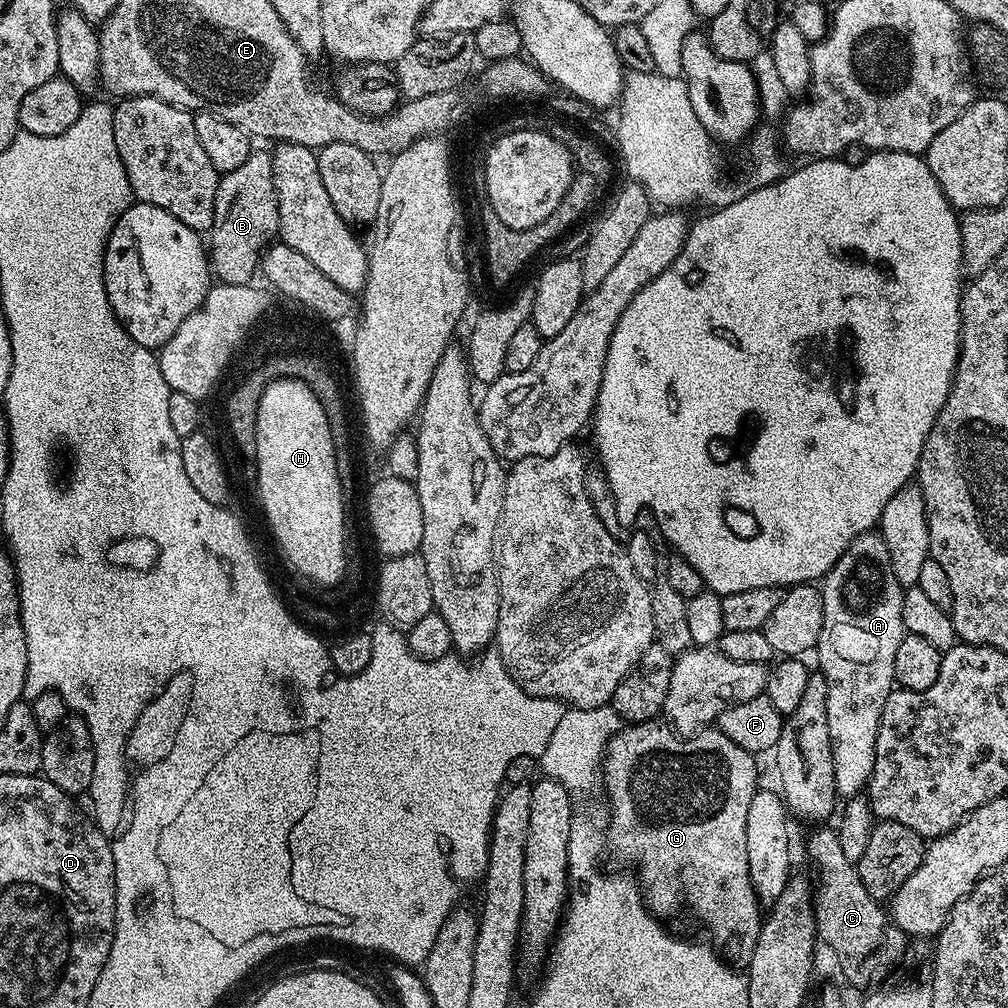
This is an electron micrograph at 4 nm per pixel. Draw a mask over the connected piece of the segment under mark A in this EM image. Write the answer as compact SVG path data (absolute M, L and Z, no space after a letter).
M875 531L864 532L846 546L842 558L822 577L820 593L824 603L822 634L814 649L814 656L820 659L818 670L828 683L826 702L826 726L830 726L830 746L834 754L834 786L837 797L859 796L867 789L868 779L876 761L878 722L882 718L882 706L894 690L894 654L905 636L902 622L904 588L890 575L888 547Z

